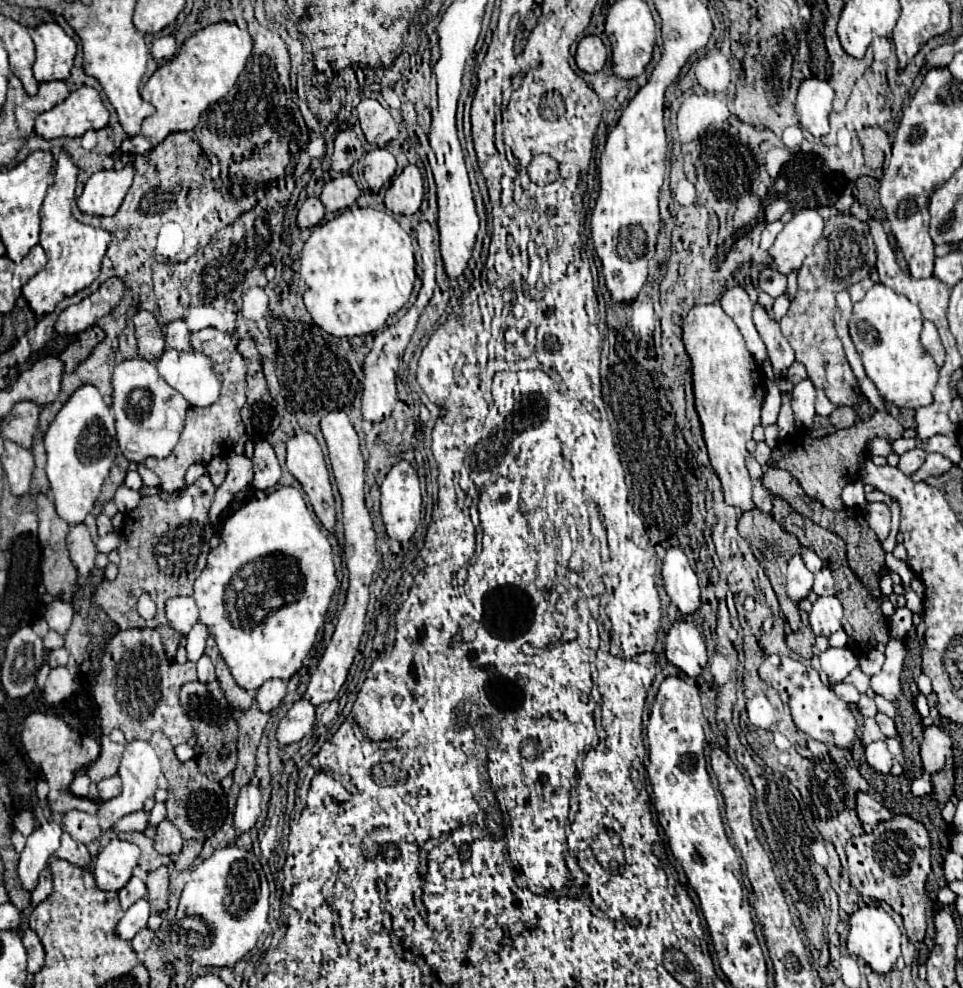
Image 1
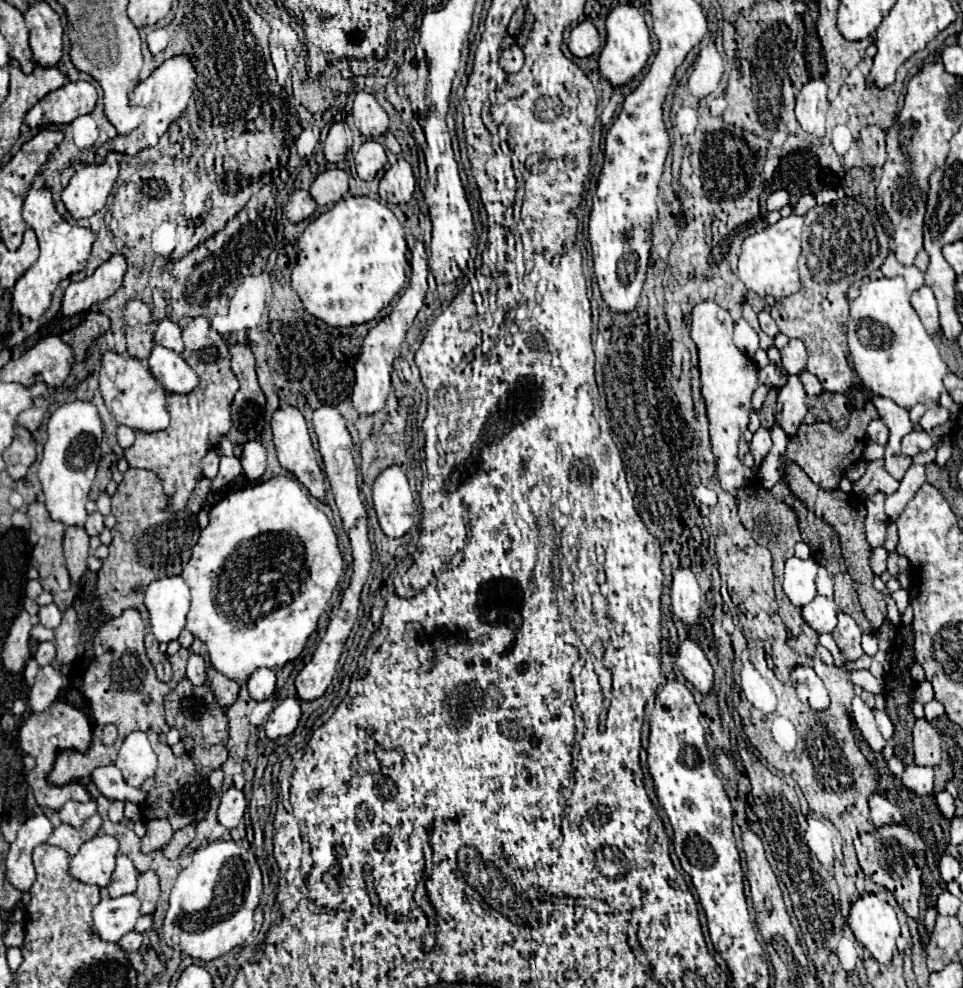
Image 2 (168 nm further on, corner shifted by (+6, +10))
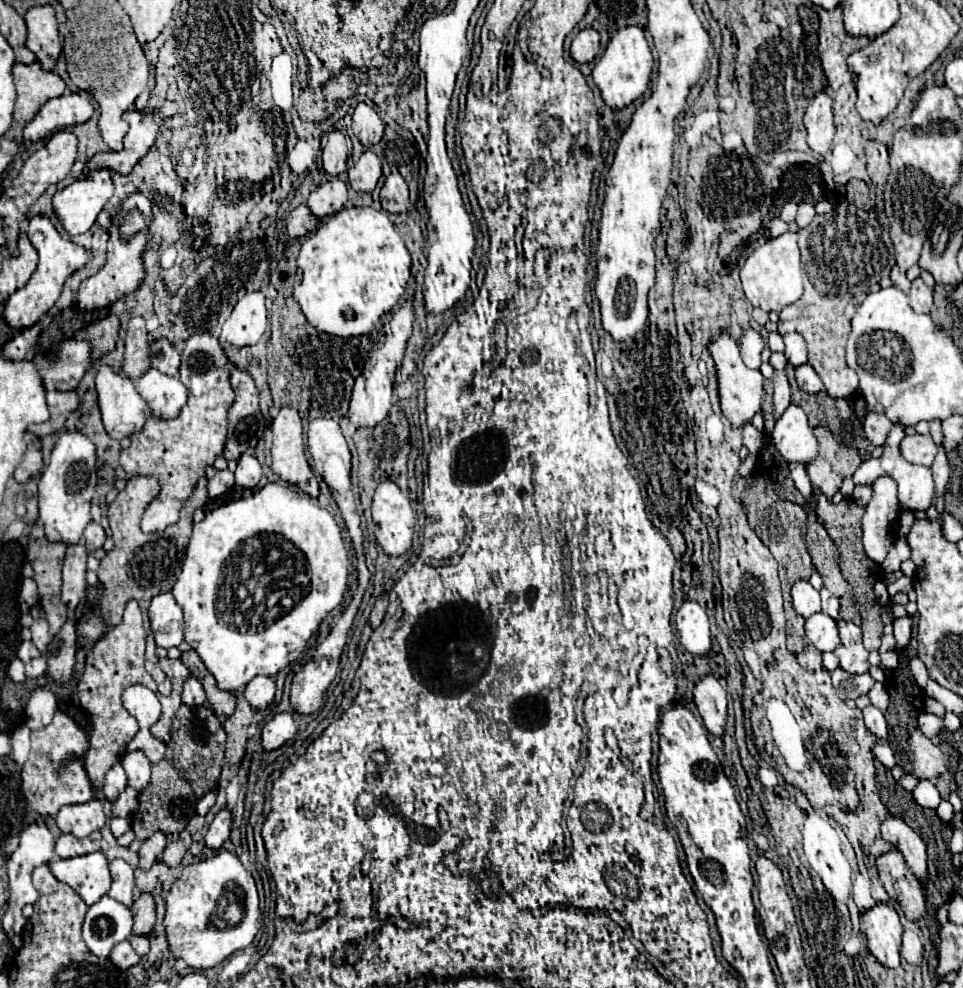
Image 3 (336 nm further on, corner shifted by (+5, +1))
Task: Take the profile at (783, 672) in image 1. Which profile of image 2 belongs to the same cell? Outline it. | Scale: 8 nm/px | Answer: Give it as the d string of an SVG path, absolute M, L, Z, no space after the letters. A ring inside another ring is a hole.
M794 667L792 669L792 683L798 691L798 697L808 703L816 711L824 711L830 705L828 691L820 677L810 667Z

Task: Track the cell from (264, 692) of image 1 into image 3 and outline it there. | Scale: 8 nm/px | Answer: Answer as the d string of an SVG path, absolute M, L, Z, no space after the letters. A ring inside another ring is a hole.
M255 676L245 686L245 698L255 710L265 710L275 698L275 680L269 676Z

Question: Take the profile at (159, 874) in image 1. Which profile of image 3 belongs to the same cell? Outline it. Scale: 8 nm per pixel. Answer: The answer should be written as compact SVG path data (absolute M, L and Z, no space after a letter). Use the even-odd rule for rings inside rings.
M139 894L135 904L131 906L133 914L133 934L149 934L155 924L155 900L151 894Z

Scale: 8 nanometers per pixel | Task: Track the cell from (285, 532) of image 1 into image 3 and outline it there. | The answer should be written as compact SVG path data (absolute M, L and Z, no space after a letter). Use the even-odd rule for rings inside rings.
M267 484L257 492L246 489L241 500L233 500L225 506L215 508L213 512L209 512L205 516L203 522L193 526L193 534L191 534L191 540L187 544L185 564L183 564L183 570L181 570L181 574L173 586L173 596L177 598L177 602L183 608L183 614L185 614L185 642L201 656L203 664L215 676L217 686L221 690L235 692L239 688L245 688L259 674L275 676L281 668L289 666L291 662L295 662L299 658L299 654L305 650L309 638L317 632L323 618L333 608L337 608L341 604L345 588L347 588L347 574L349 574L347 566L349 566L349 560L347 560L345 544L343 544L341 530L339 530L337 522L333 520L333 516L327 510L319 508L311 496L297 492L297 488L293 488L293 486L281 486L281 484Z

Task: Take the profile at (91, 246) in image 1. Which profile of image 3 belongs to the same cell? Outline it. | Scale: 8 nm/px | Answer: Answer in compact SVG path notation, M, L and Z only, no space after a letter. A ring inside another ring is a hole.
M33 216L29 220L27 236L29 236L31 244L35 246L35 250L39 252L39 266L33 272L27 286L9 296L9 300L5 302L5 312L3 312L5 322L17 330L31 328L43 314L47 314L55 306L55 302L59 300L59 294L61 294L65 280L75 270L83 268L89 260L89 252L83 246L77 246L75 242L71 242L69 238L63 238L47 216Z

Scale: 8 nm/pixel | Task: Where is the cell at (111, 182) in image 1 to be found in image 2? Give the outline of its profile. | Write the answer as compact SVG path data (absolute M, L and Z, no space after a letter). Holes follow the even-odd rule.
M108 163L88 165L88 167L76 171L70 177L70 183L62 191L62 203L66 205L68 213L78 221L78 219L92 217L96 211L100 211L106 205L106 199L116 183L116 177L118 177L118 165L108 165Z

